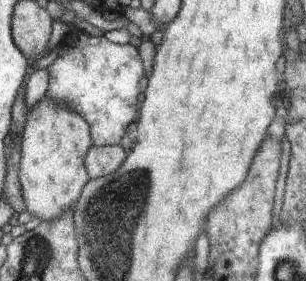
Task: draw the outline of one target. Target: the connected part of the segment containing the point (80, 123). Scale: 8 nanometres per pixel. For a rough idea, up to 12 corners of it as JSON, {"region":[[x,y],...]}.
{"region":[[48,93],[27,112],[19,178],[42,222],[89,181],[83,114]]}

